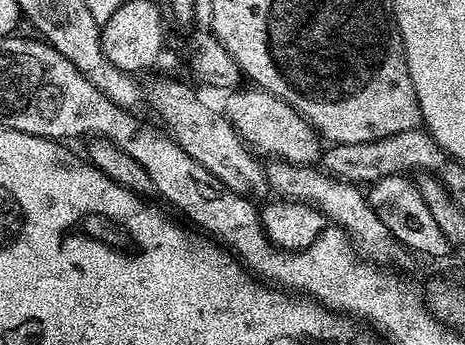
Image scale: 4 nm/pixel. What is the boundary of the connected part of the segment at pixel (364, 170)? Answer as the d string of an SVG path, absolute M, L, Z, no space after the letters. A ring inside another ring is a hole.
M424 127L403 130L382 140L366 144L335 144L322 151L320 167L335 180L344 180L354 186L371 186L385 176L413 174L418 170L440 170L447 163L445 152Z

